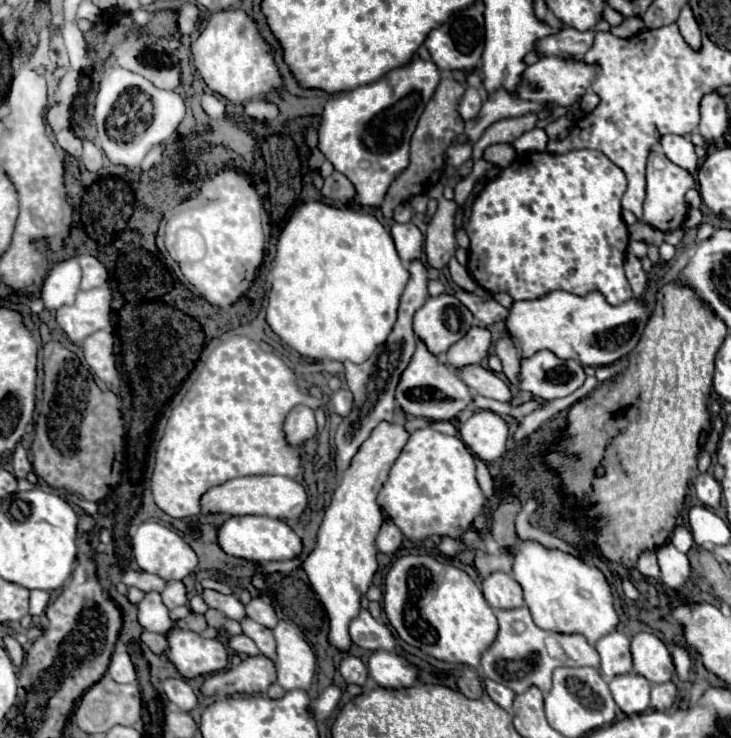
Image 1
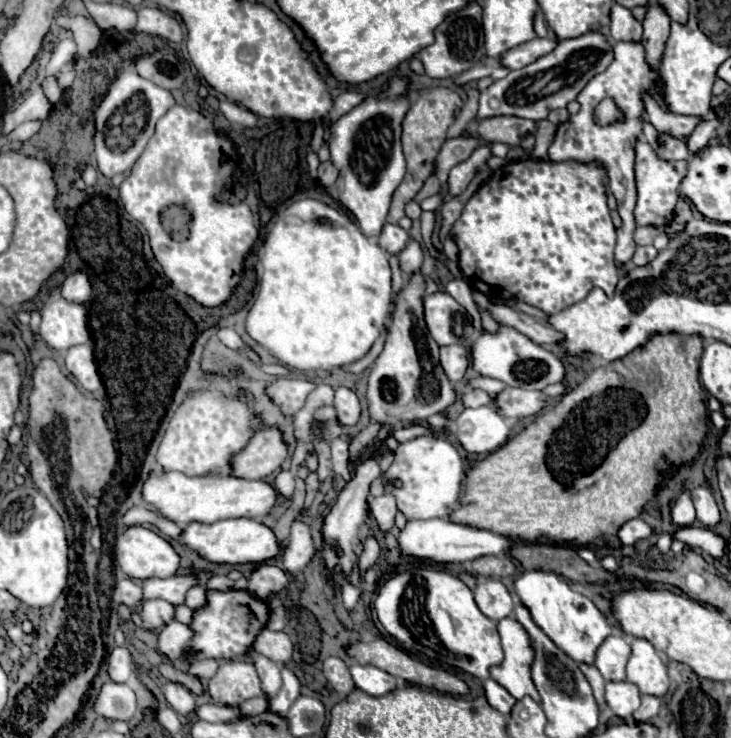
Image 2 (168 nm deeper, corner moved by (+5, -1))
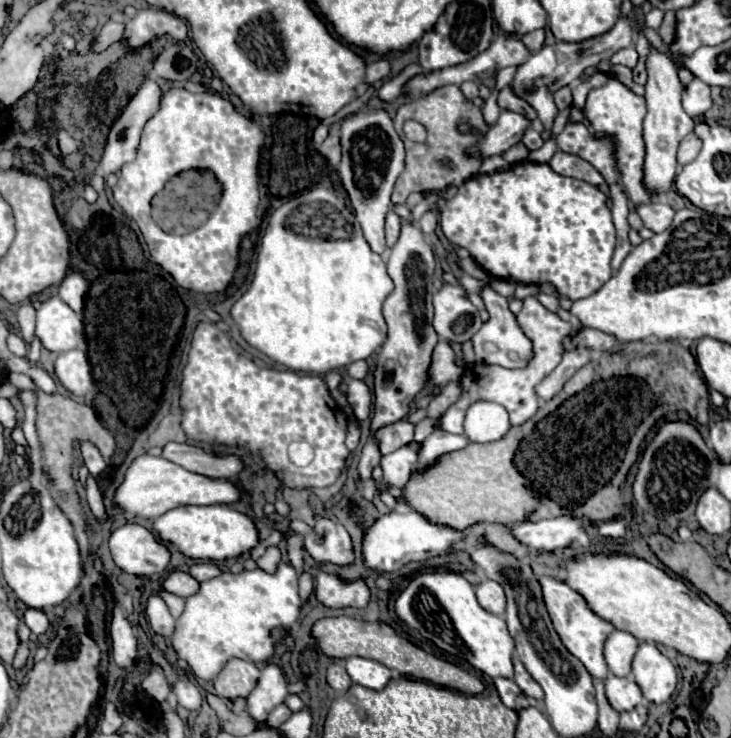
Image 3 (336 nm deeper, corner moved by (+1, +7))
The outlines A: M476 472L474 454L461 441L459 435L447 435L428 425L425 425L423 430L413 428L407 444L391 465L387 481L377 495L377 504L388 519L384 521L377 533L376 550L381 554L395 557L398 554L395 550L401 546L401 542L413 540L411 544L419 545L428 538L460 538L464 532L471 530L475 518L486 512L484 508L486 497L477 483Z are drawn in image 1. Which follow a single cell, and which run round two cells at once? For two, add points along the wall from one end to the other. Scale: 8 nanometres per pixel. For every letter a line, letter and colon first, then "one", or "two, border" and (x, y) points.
A: two, border (388, 519), (401, 532), (405, 541)

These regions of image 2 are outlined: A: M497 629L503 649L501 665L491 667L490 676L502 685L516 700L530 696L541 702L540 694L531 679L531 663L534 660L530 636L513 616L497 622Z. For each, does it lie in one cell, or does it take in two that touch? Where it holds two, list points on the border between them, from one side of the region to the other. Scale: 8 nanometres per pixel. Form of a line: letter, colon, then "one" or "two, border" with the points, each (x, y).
A: one

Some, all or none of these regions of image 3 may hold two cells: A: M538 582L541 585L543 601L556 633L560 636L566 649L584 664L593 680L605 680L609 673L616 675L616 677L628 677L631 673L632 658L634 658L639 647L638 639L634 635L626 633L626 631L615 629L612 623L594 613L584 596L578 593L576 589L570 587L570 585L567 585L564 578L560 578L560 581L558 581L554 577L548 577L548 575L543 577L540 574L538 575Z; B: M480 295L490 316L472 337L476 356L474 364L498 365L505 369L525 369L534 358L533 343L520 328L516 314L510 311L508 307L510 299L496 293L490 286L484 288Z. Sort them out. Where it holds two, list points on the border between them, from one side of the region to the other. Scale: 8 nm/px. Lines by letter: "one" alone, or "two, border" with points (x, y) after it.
A: two, border (614, 628), (606, 637), (602, 647), (603, 657), (609, 672)
B: one

